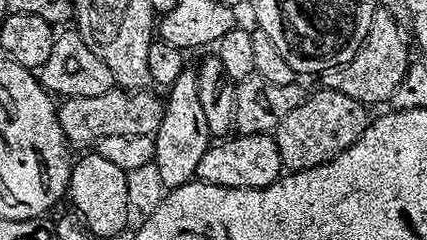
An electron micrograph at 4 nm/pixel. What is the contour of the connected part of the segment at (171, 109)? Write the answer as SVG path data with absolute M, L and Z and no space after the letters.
M187 70L177 78L177 82L171 84L165 96L161 126L153 137L154 162L161 176L161 182L167 190L180 188L182 184L190 184L196 179L197 162L201 162L201 154L205 154L205 150L213 140L209 126L205 122L204 111L201 110L195 78L196 73Z

